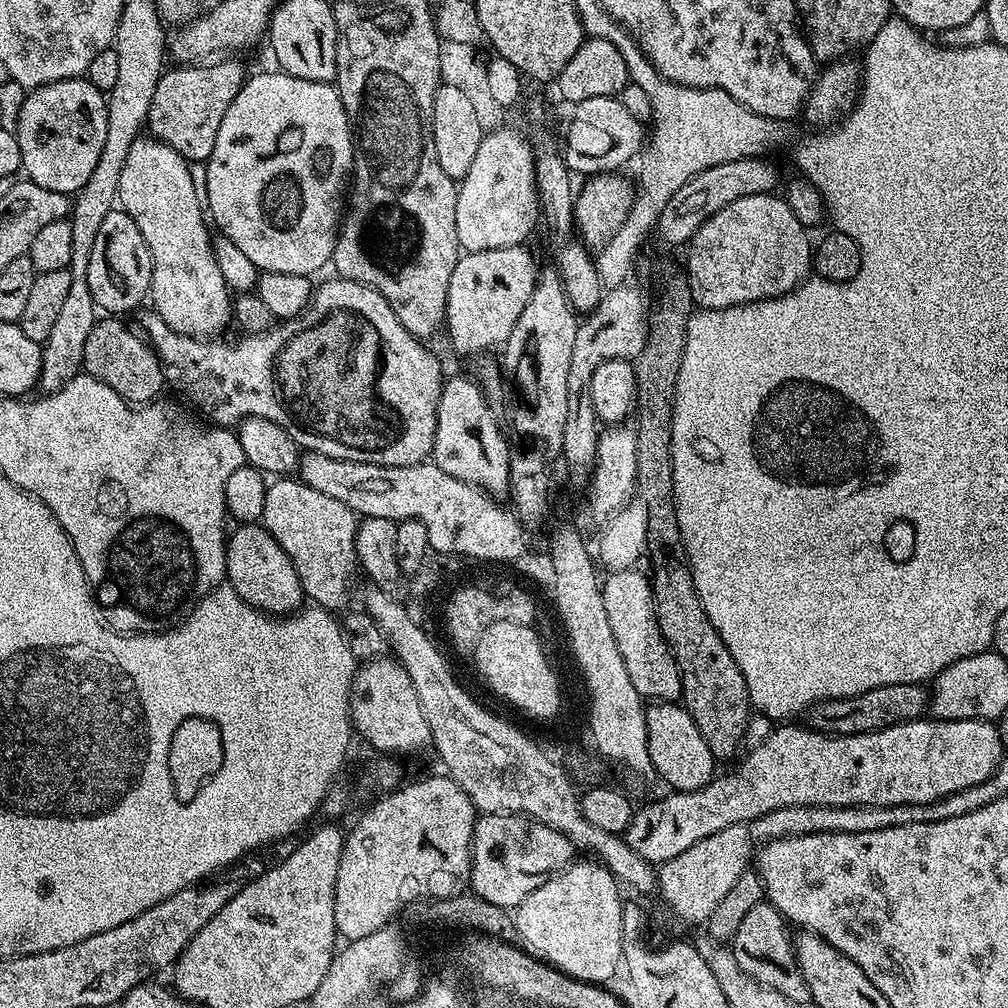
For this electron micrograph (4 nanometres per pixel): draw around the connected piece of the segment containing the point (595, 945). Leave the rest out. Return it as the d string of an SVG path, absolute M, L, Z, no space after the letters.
M577 859L568 865L563 872L548 877L548 881L538 890L526 894L522 902L514 909L519 943L525 952L543 960L545 964L552 965L567 976L576 980L587 980L589 984L603 985L616 972L616 967L621 967L626 933L624 931L625 905L620 904L621 885L618 883L611 870L599 862L591 859Z

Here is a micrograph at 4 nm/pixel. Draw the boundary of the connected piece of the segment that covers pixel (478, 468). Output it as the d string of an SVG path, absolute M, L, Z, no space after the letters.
M471 375L445 379L436 407L431 459L454 478L476 484L489 494L504 494L509 491L510 447L492 417L491 407L493 405Z

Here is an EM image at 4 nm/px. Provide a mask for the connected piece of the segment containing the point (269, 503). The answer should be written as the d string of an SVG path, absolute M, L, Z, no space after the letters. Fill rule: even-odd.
M276 478L271 481L266 490L266 506L264 507L264 519L262 527L271 534L278 546L290 558L294 570L300 576L300 585L305 597L313 605L337 610L336 608L347 609L348 603L352 600L352 583L358 576L358 561L356 559L356 526L358 517L355 512L338 498L329 498L327 494L306 486L299 478Z

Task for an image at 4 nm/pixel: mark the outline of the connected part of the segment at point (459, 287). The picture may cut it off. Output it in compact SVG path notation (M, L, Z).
M515 244L514 246L506 246L505 248L491 248L490 250L478 250L477 252L464 252L460 260L454 266L454 274L450 274L450 290L448 291L448 305L444 311L446 317L446 332L448 328L448 336L452 339L452 344L460 352L480 352L476 354L484 354L487 348L499 349L501 345L507 341L514 324L518 322L519 315L522 314L523 308L526 306L531 297L532 291L536 288L538 265L536 260L527 252L524 244Z

